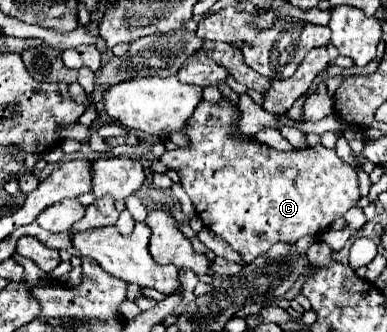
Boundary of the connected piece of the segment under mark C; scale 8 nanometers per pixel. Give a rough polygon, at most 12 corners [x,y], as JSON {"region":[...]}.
{"region":[[203,100],[179,174],[203,224],[247,264],[319,236],[361,198],[359,168],[281,152]]}

